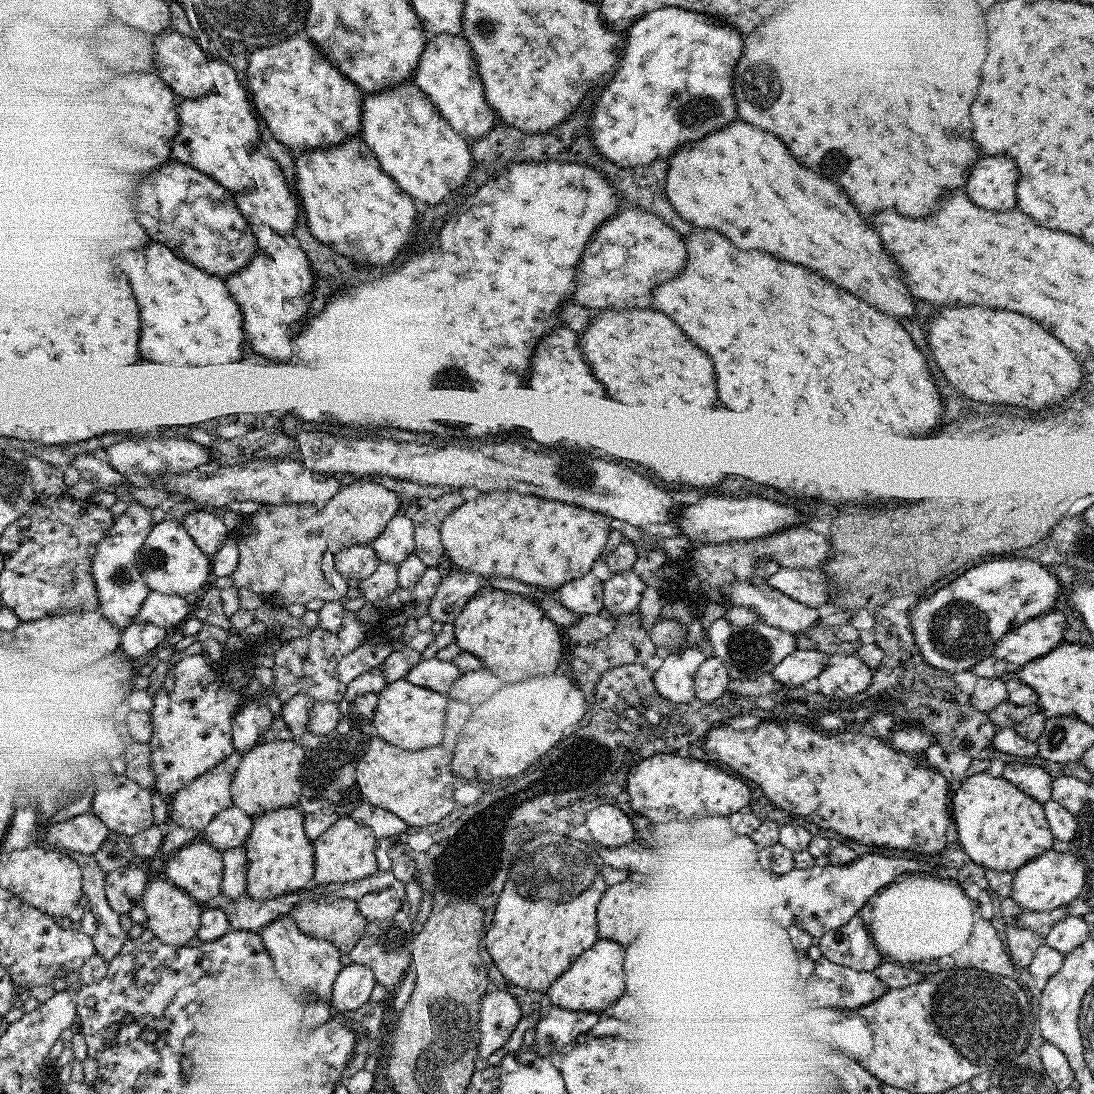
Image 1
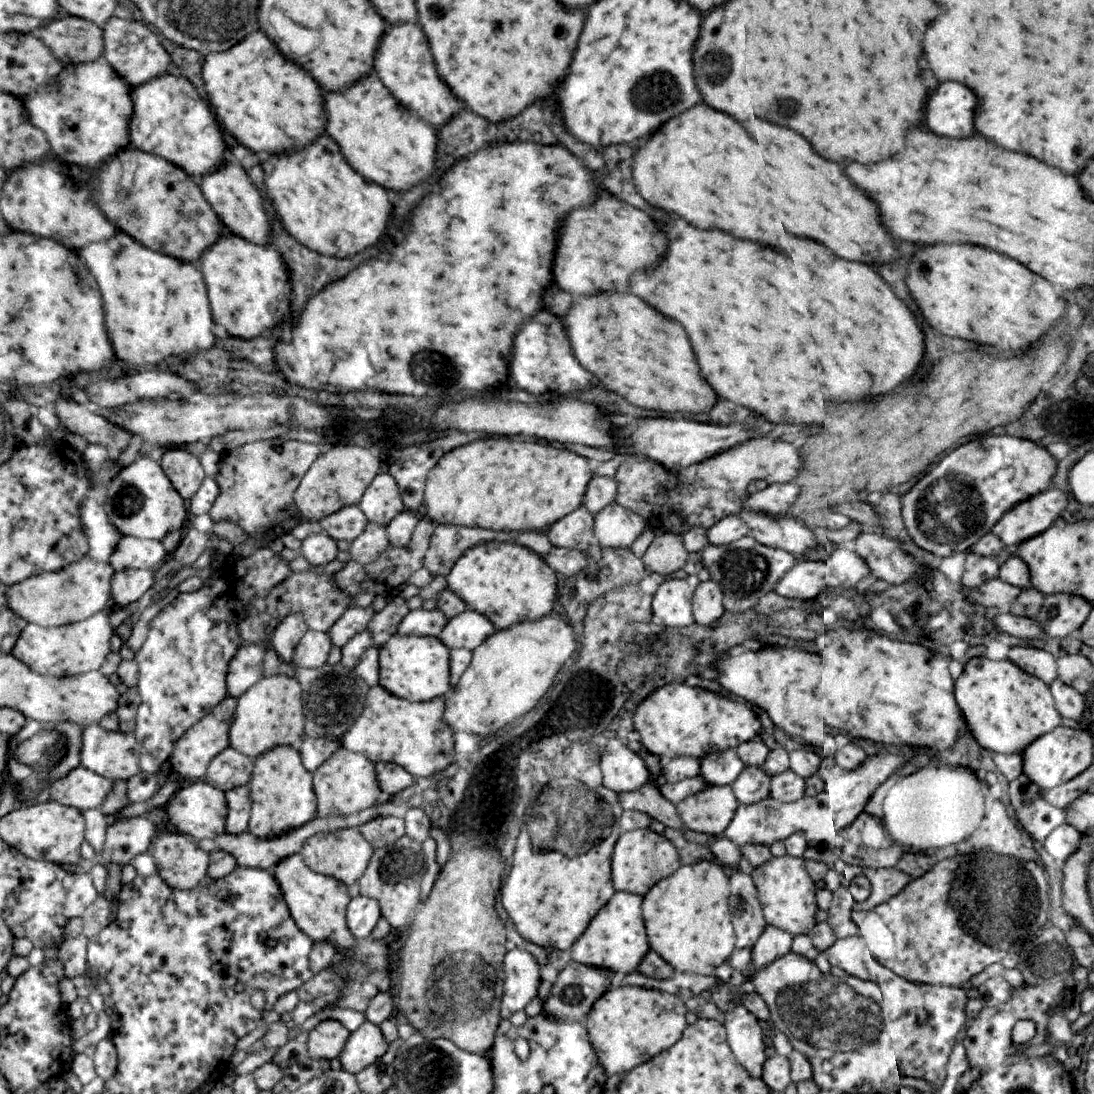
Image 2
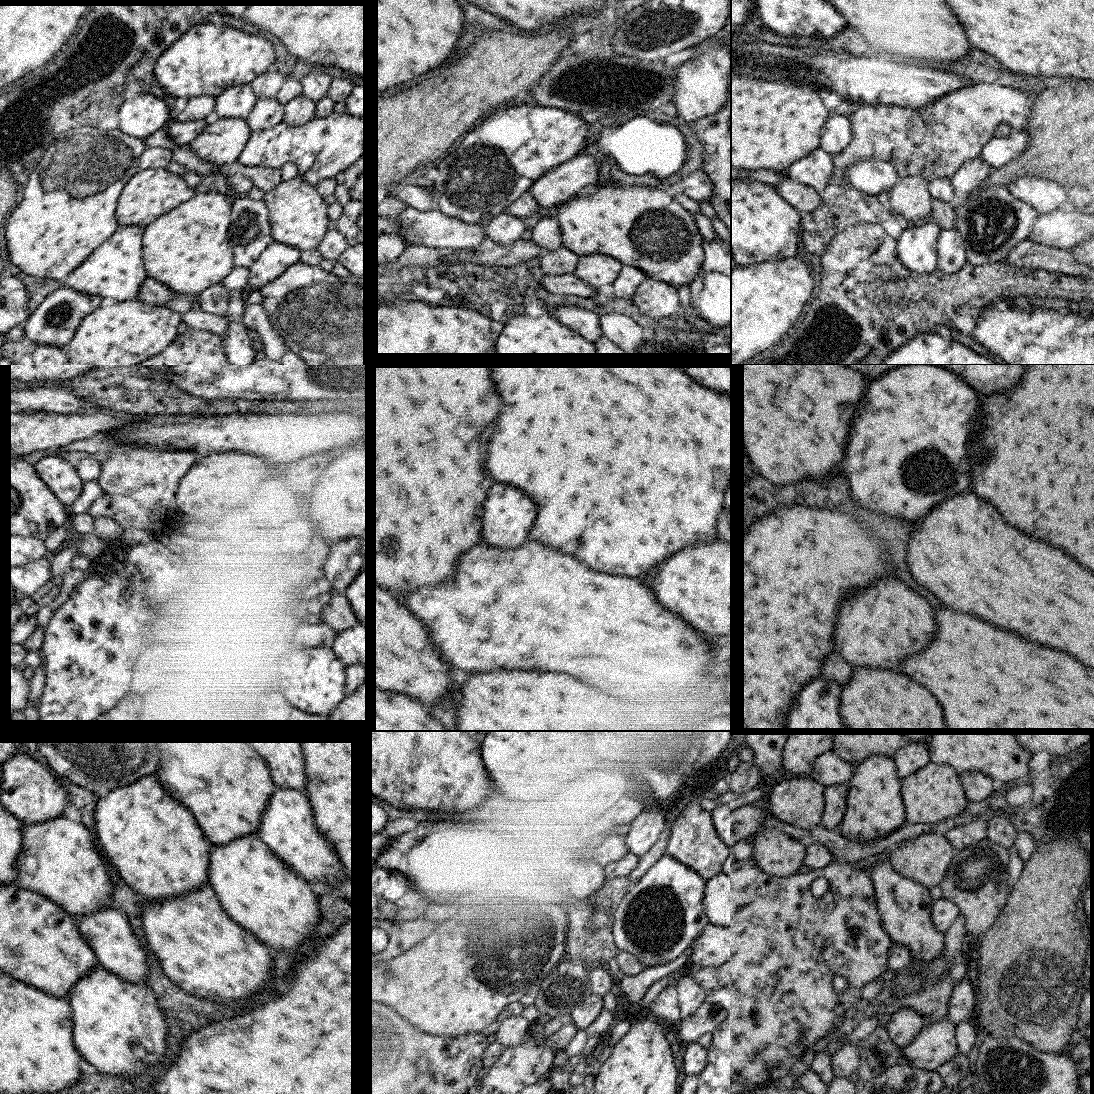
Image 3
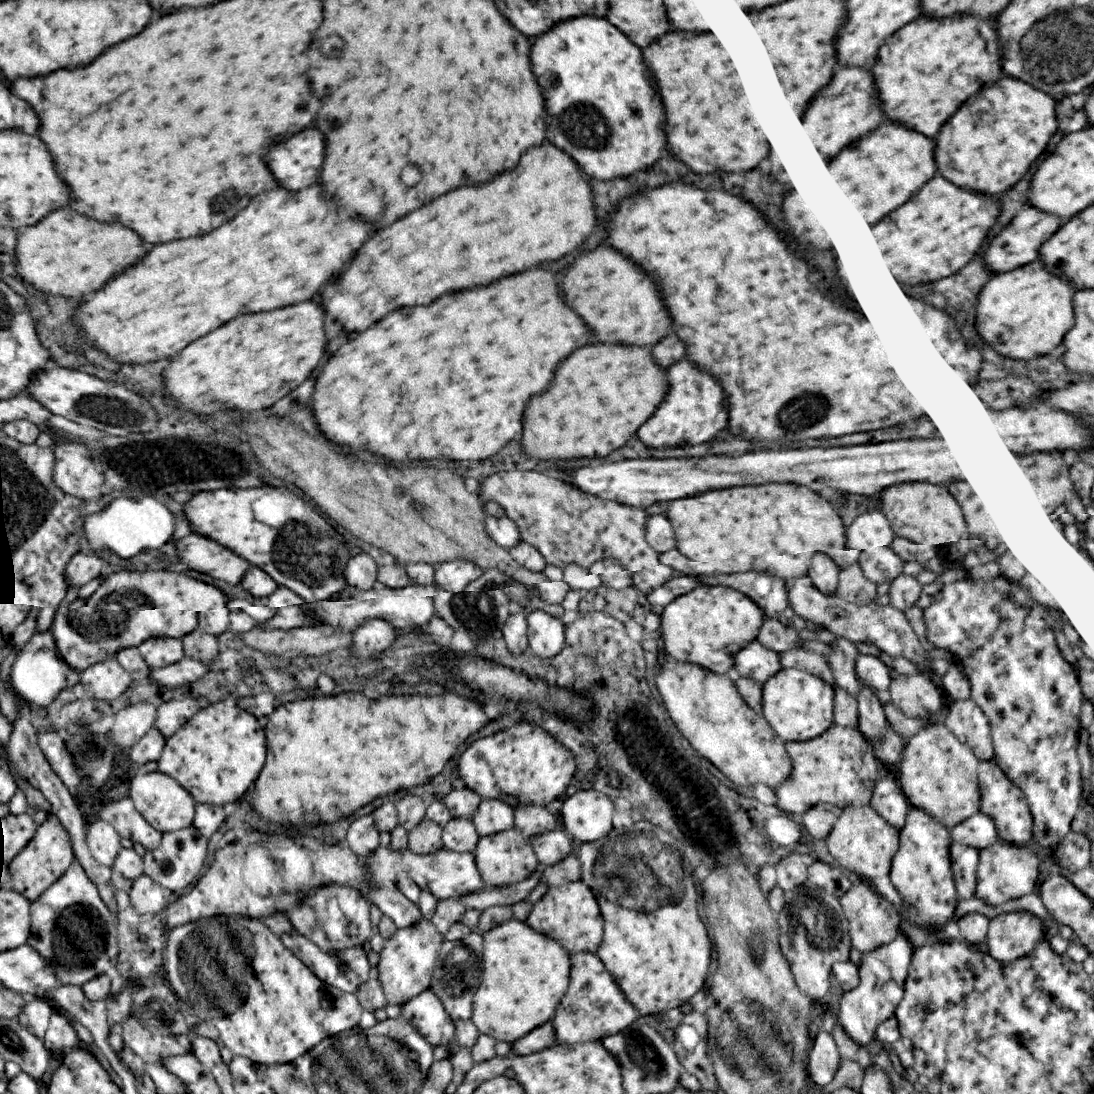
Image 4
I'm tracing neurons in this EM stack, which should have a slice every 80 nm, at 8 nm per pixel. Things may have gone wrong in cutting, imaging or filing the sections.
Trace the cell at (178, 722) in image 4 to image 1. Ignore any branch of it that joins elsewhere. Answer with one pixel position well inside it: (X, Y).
(1034, 781)

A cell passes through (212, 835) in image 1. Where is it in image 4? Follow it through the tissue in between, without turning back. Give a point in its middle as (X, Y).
(976, 832)

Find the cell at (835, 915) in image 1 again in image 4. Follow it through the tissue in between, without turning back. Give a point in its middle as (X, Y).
(450, 876)

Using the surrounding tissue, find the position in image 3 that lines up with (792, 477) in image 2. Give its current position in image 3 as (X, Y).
(1035, 123)

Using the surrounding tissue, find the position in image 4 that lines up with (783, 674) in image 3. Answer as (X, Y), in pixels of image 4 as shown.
(744, 359)

